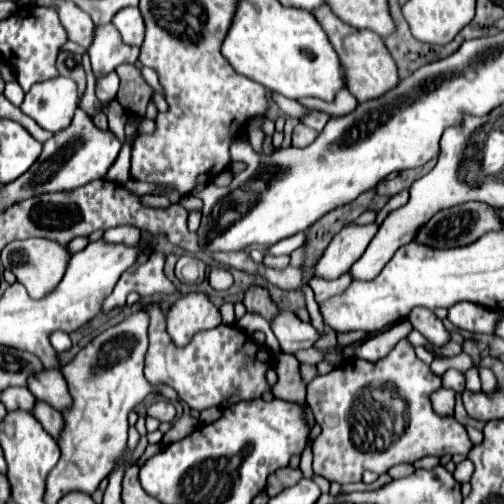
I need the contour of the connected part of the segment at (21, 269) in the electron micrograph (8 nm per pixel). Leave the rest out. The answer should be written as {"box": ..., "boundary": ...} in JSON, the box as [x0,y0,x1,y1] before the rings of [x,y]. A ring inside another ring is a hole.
{"box":[1,238,71,298],"boundary":[[[27,238],[27,240],[17,240],[11,242],[3,248],[1,252],[1,264],[3,268],[11,270],[17,276],[17,282],[21,282],[31,298],[41,298],[45,296],[49,290],[53,290],[57,286],[57,282],[61,282],[65,268],[69,264],[71,252],[67,250],[67,246],[47,240],[47,238]]]}

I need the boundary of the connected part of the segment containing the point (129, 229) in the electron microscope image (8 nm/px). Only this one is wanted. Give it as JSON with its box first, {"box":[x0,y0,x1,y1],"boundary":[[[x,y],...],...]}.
{"box":[103,226,141,246],"boundary":[[[117,226],[117,228],[107,230],[105,236],[103,236],[103,240],[105,242],[123,242],[123,244],[135,246],[141,240],[141,232],[135,226]]]}

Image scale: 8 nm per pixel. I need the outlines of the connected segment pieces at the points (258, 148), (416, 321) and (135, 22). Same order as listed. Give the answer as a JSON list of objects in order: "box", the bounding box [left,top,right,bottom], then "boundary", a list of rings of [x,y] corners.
[{"box":[248,115,265,154],"boundary":[[[262,115],[257,116],[255,122],[248,127],[248,139],[253,149],[260,154],[263,154],[262,143],[265,138],[265,134],[261,130],[261,122],[263,122],[264,117]]]},{"box":[407,308,449,346],"boundary":[[[413,308],[407,320],[415,330],[419,330],[433,346],[443,346],[449,342],[449,332],[445,330],[443,322],[429,310],[429,308]]]},{"box":[113,8,145,46],"boundary":[[[123,8],[113,18],[113,24],[121,32],[121,38],[129,46],[141,46],[145,36],[145,24],[139,8]]]}]

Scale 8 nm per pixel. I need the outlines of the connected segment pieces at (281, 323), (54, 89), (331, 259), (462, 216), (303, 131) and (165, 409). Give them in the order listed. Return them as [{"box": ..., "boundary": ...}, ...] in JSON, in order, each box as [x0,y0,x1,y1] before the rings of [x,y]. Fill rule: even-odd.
[{"box":[271,310,319,354],"boundary":[[[289,310],[277,312],[277,316],[271,320],[271,330],[281,344],[281,350],[289,354],[311,348],[319,340],[319,332],[309,322],[301,322]]]},{"box":[21,76,77,132],"boundary":[[[59,76],[57,80],[47,80],[41,84],[35,84],[21,104],[21,110],[31,116],[41,128],[49,132],[59,132],[71,124],[73,112],[77,108],[77,84],[73,80],[67,80]],[[33,102],[39,102],[39,106],[31,106]]]},{"box":[315,222,379,280],"boundary":[[[375,222],[367,224],[367,226],[357,226],[357,224],[345,226],[339,234],[333,236],[331,244],[327,246],[323,258],[317,264],[315,276],[333,280],[333,278],[341,276],[343,272],[347,272],[359,260],[359,256],[365,252],[369,242],[377,234],[377,228],[379,228],[379,224],[375,224]]]},{"box":[417,202,501,248],"boundary":[[[469,202],[469,204],[461,204],[457,208],[449,208],[445,212],[435,214],[417,234],[417,242],[425,244],[429,248],[457,248],[457,246],[467,246],[471,242],[475,242],[477,238],[481,238],[483,234],[491,232],[491,230],[501,230],[501,220],[497,220],[495,214],[497,208],[491,208],[487,204],[477,204],[477,202]]]},{"box":[293,124,317,146],"boundary":[[[297,124],[293,130],[293,146],[307,146],[315,138],[317,138],[317,132],[313,132],[311,128],[305,128],[303,124]]]},{"box":[147,400,175,422],"boundary":[[[159,400],[159,402],[155,402],[155,404],[151,404],[147,408],[147,416],[157,418],[159,422],[173,422],[175,406],[171,402],[167,402],[167,400]]]}]

